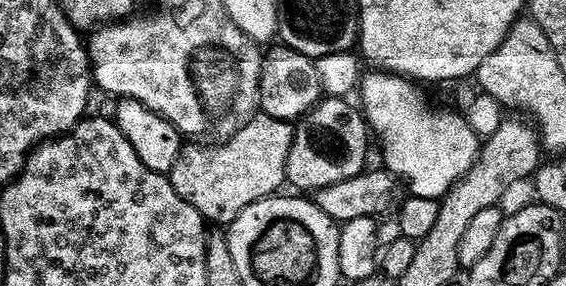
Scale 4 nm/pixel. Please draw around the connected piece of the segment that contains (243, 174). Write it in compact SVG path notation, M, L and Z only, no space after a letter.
M257 112L205 158L205 166L197 170L194 182L176 183L177 191L184 194L191 205L200 212L209 224L228 224L251 204L260 198L278 193L286 181L285 161L293 143L294 127L288 121L272 118L264 112Z

